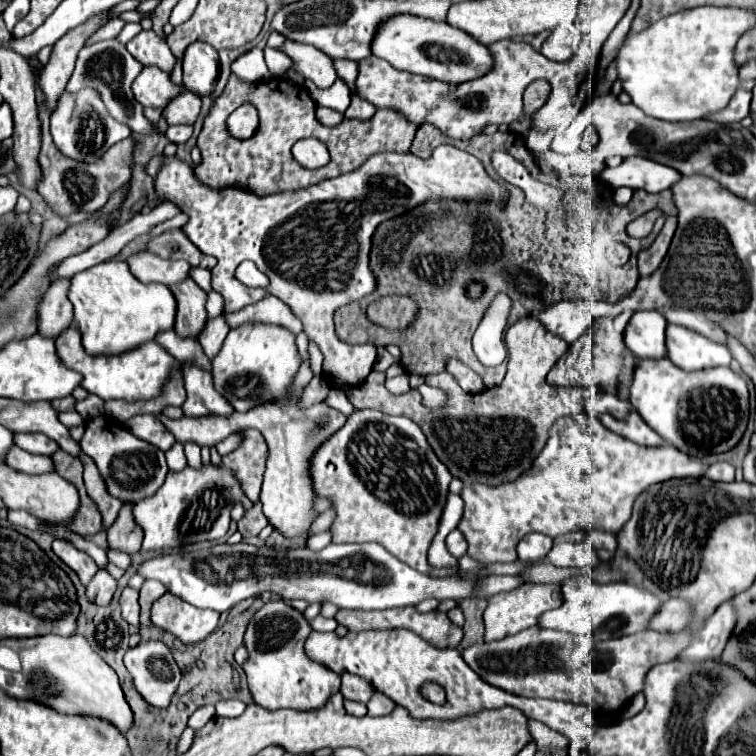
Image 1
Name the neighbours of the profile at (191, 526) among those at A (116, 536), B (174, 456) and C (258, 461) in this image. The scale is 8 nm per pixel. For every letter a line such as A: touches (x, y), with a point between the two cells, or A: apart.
A: touches (139, 526)
B: touches (178, 470)
C: touches (239, 480)

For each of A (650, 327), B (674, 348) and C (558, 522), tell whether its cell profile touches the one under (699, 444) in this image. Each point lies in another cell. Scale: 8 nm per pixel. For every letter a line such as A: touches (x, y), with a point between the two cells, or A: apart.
A: touches (652, 359)
B: touches (688, 370)
C: touches (678, 448)

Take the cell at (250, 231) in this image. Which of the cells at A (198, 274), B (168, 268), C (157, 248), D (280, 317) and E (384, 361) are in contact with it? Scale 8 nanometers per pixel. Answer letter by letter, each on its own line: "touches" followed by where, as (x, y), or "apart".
A: touches (211, 279)
B: apart
C: touches (199, 248)
D: touches (275, 296)
E: touches (375, 357)

